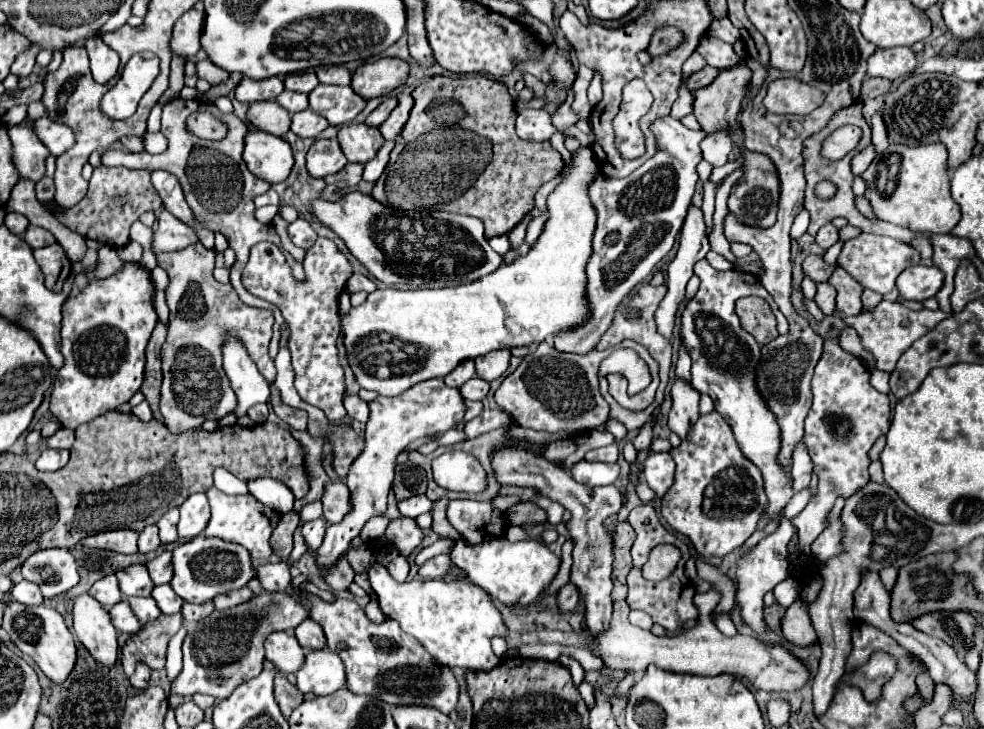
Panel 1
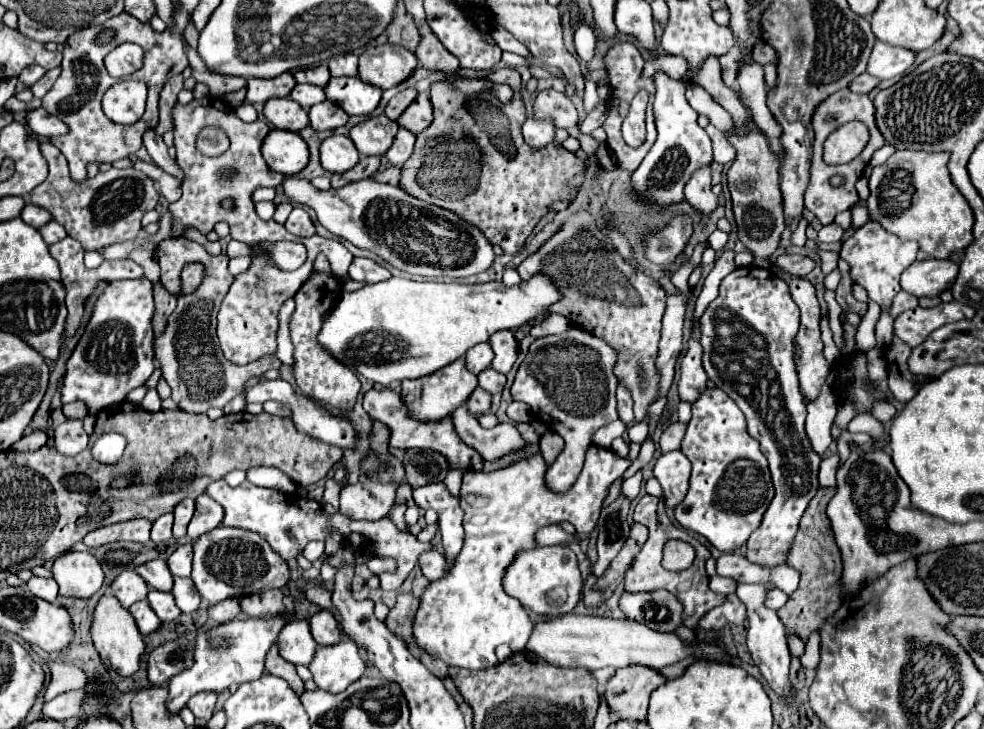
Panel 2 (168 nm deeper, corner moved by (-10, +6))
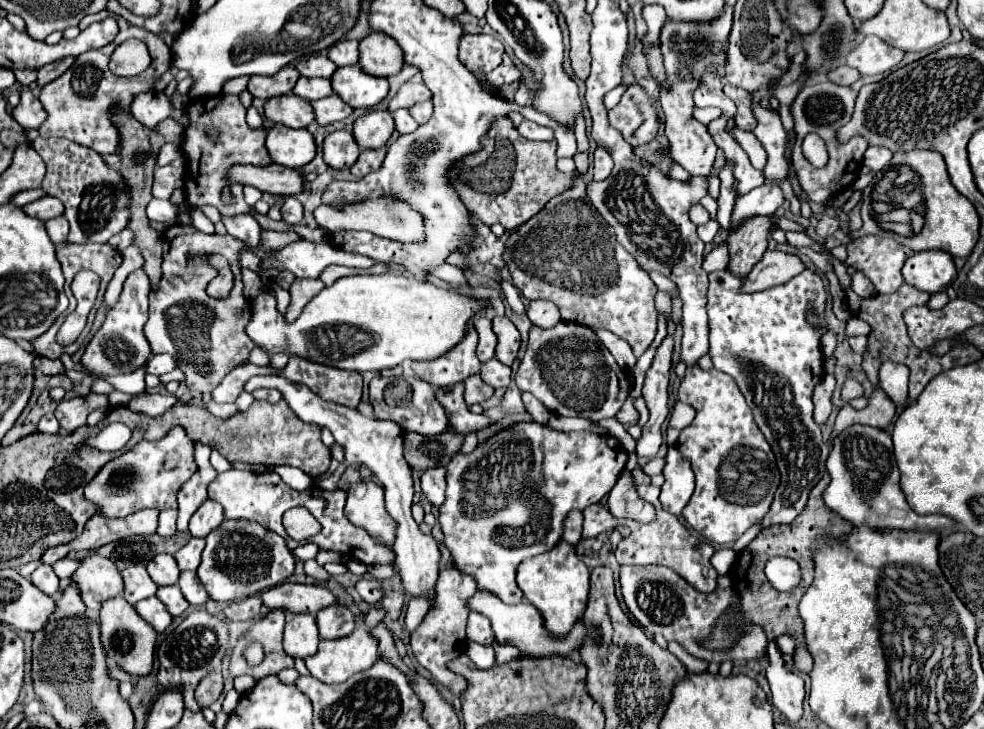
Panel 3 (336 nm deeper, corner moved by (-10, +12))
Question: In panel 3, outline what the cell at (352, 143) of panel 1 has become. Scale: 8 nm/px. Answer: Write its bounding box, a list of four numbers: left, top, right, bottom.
[354,111,394,149]

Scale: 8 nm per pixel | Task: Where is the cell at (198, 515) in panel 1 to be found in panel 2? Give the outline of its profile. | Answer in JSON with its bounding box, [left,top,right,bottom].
[188,493,222,541]

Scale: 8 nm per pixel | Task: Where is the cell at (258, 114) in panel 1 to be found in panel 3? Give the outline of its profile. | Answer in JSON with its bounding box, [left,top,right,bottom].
[264,93,314,129]

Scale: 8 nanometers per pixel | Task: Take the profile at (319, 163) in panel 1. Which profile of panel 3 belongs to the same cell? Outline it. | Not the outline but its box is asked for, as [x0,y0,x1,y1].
[322,129,360,169]

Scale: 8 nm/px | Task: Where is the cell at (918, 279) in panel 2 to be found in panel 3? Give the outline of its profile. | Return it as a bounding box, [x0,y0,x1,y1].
[902,251,956,291]

